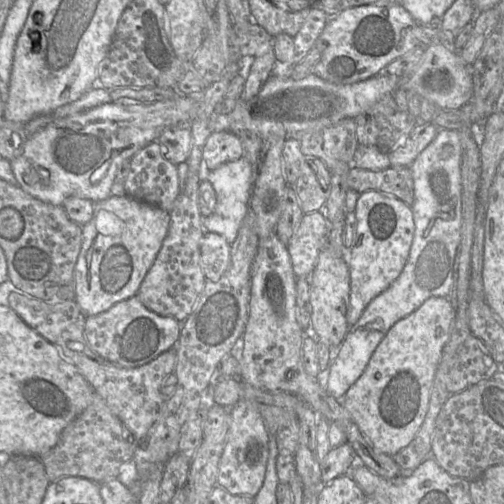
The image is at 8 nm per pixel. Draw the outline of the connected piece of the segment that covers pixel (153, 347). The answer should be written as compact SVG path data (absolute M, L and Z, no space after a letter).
M137 295L123 300L107 311L87 316L84 335L89 347L109 362L134 368L149 363L176 346L181 323L173 317L161 316L147 309Z

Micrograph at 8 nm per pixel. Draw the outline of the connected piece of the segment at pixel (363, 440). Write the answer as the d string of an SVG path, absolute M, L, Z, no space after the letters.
M276 232L259 241L257 254L252 265L248 319L241 342L234 351L237 352L240 361L238 378L255 388L296 395L310 406L318 416L322 416L329 423L335 423L345 433L347 442L353 448L357 459L361 459L366 467L386 479L401 476L401 468L392 456L376 451L340 401L326 391L323 378L312 377L306 373L302 363L302 342L306 334L296 320L296 279L287 247L277 237Z

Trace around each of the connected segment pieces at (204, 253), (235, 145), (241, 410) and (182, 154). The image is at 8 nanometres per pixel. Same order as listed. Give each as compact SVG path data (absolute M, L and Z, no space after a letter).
M205 232L200 243L200 266L206 280L216 282L228 269L231 245L213 232Z
M216 130L209 135L203 146L203 167L204 170L214 170L242 156L243 146L239 136L228 130Z
M247 400L229 408L231 423L220 458L217 485L232 495L254 497L260 490L269 456L269 432L256 407Z
M171 126L166 128L157 142L163 154L171 163L177 165L186 162L192 146L192 134L189 126Z

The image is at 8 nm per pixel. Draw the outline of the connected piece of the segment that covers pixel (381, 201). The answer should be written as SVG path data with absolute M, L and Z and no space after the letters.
M378 190L361 193L354 212L357 219L356 236L347 254L350 272L349 327L358 321L371 300L398 278L408 260L415 232L412 208Z

